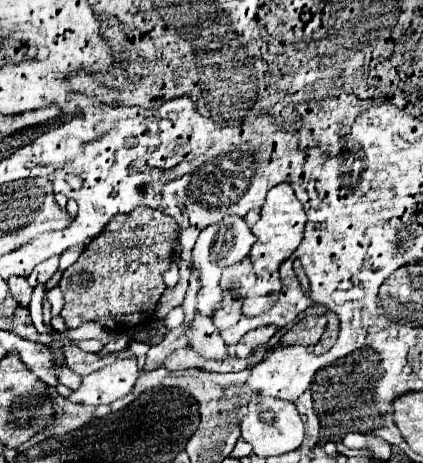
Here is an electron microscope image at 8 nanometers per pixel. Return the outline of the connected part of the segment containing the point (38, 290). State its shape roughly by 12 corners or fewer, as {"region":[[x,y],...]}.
{"region":[[44,283],[34,287],[28,308],[32,322],[40,333],[43,322]]}

